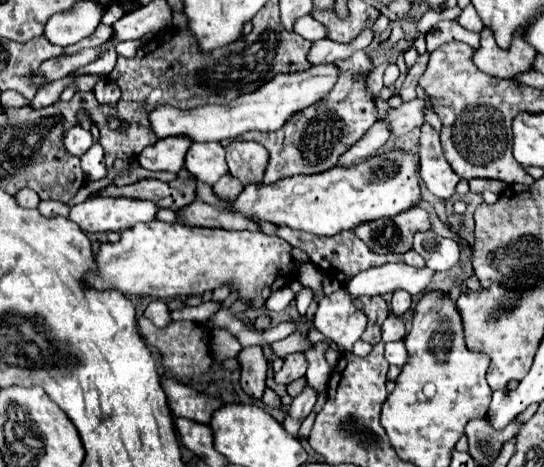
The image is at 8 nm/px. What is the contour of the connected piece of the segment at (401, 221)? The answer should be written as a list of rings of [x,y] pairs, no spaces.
[[[415,206],[393,216],[393,222],[373,220],[369,224],[359,224],[359,228],[353,228],[353,234],[359,236],[375,254],[399,254],[411,250],[413,234],[421,230],[429,230],[429,216],[423,208]]]

